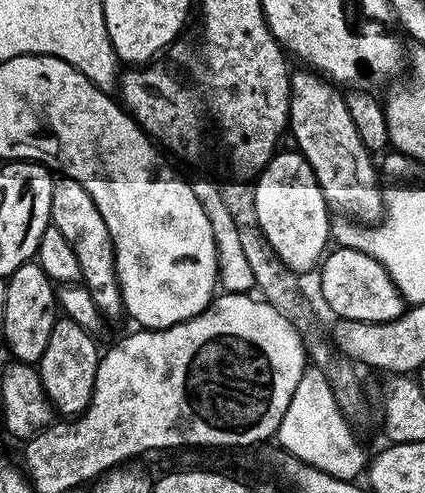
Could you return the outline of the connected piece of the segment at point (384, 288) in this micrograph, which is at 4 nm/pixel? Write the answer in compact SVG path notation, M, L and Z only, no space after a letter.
M351 247L333 248L321 262L320 295L339 320L383 323L403 315L408 304L396 289L391 275L374 257Z

